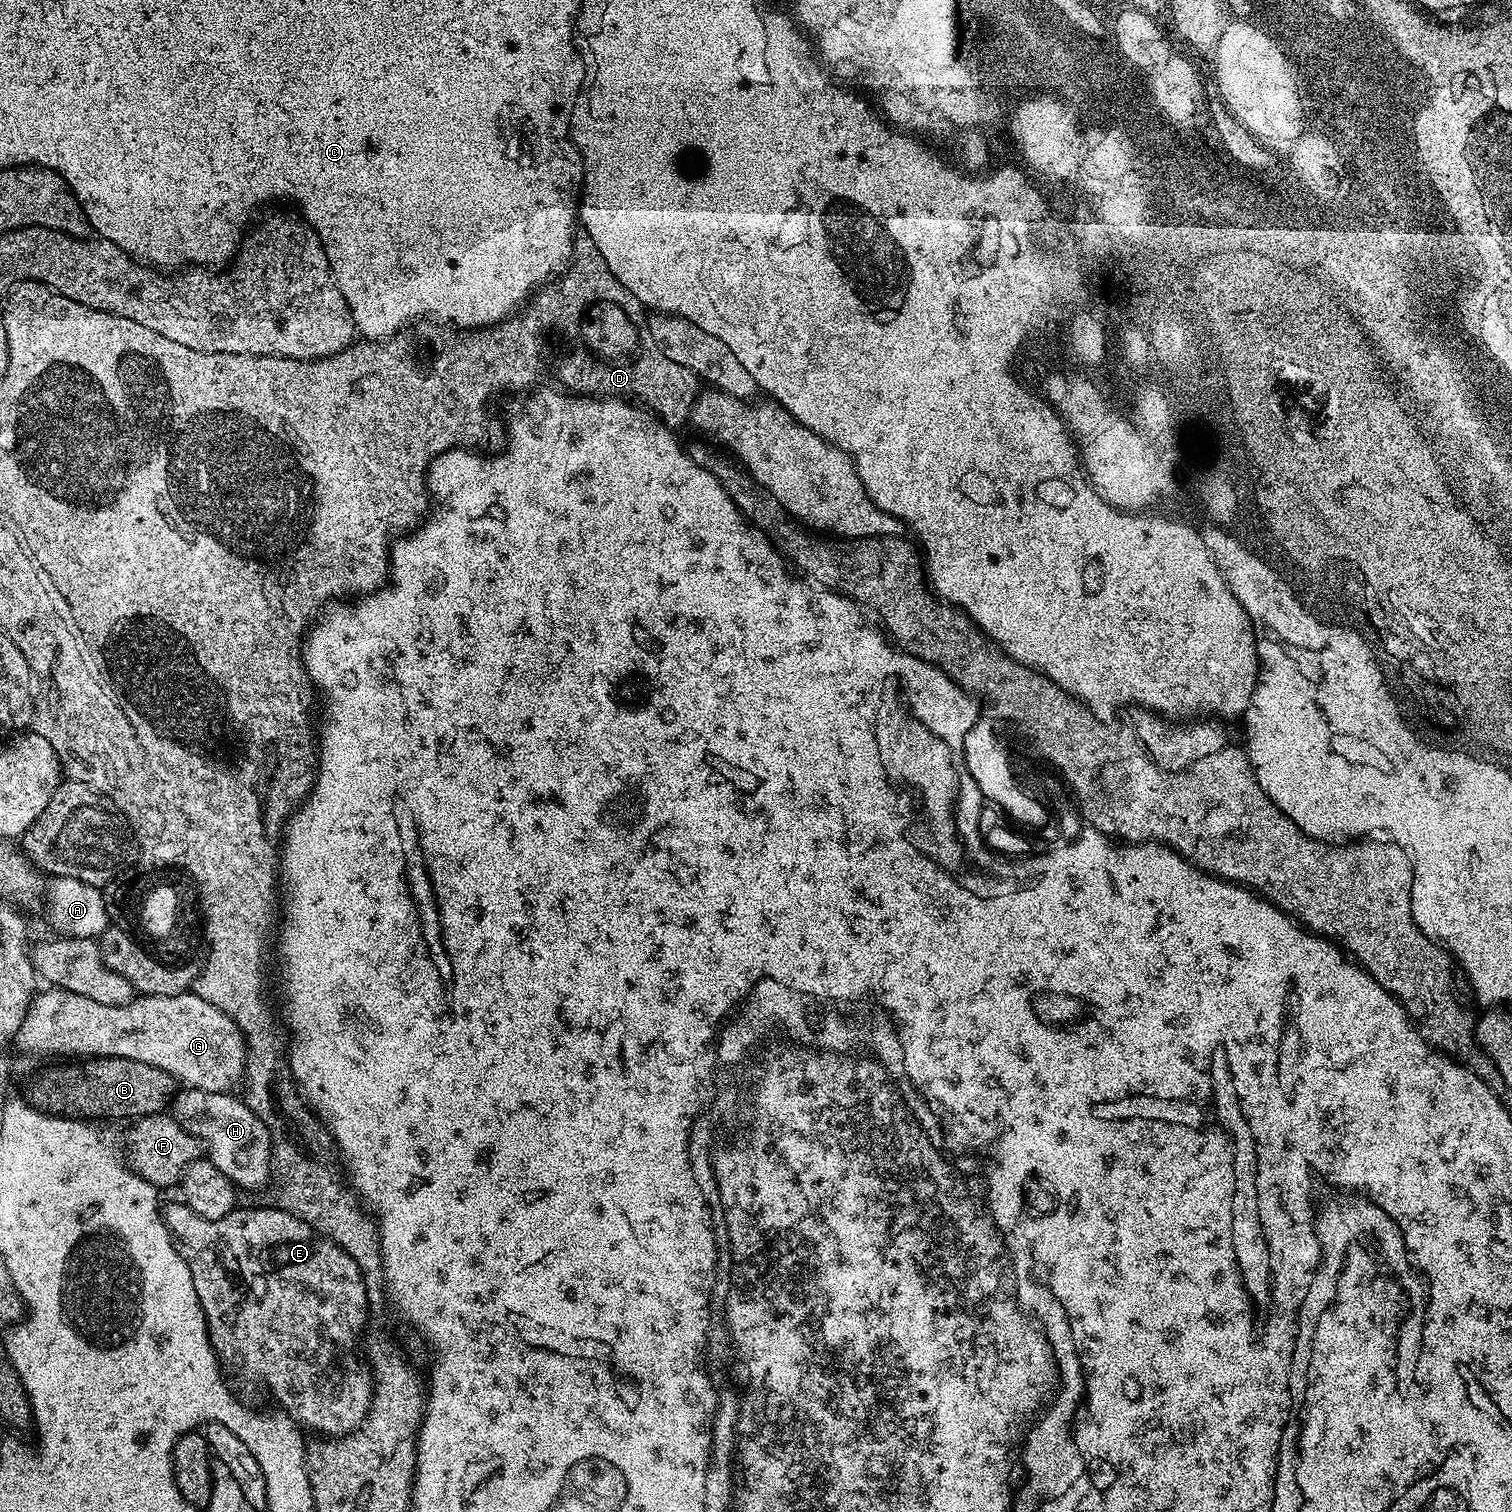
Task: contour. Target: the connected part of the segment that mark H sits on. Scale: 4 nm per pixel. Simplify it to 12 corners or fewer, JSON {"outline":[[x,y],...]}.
{"outline":[[185,1087],[170,1108],[237,1189],[274,1172],[266,1126],[236,1094]]}

